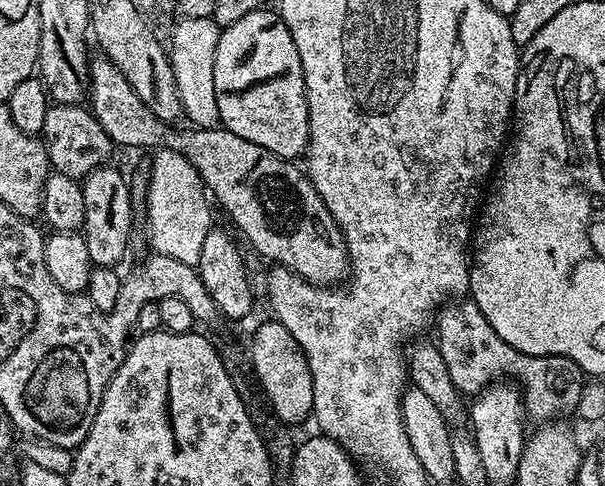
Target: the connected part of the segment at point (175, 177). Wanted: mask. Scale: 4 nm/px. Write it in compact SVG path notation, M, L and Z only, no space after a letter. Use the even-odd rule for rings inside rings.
M159 148L153 155L154 162L148 165L150 186L144 210L150 224L149 248L155 253L172 255L172 259L180 259L180 263L197 266L200 247L204 247L204 239L212 228L208 190L202 184L196 167L192 167L184 155L164 148Z

